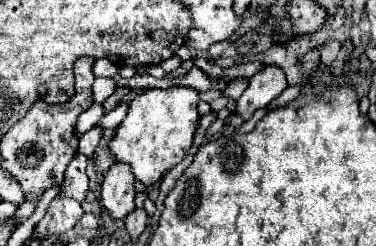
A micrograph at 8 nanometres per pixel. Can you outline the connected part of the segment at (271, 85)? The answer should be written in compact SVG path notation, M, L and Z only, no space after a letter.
M278 65L262 67L254 77L248 79L248 89L236 103L236 113L246 121L260 107L266 107L288 87L286 75Z

